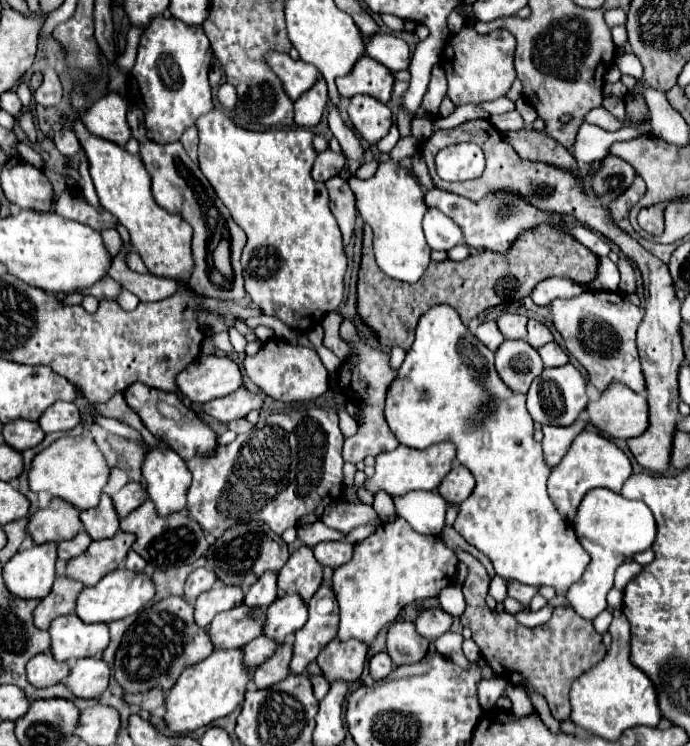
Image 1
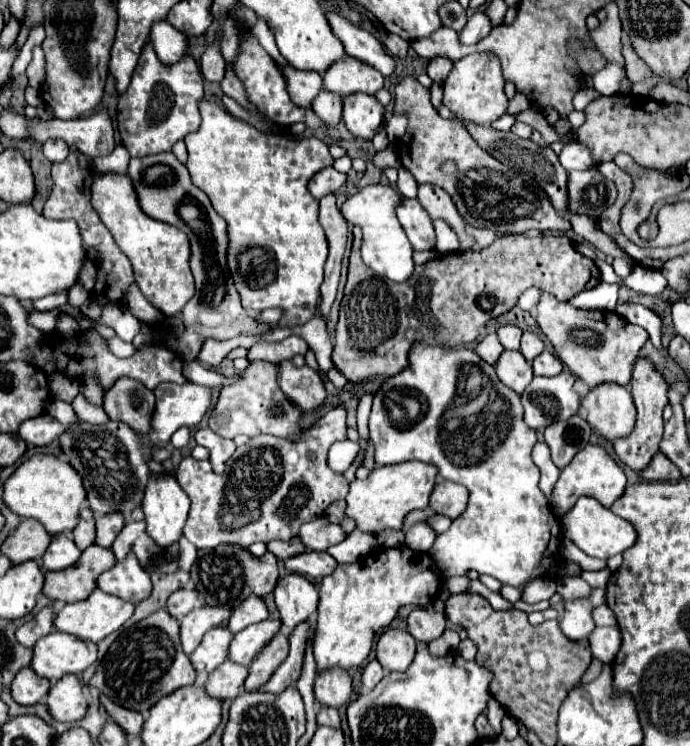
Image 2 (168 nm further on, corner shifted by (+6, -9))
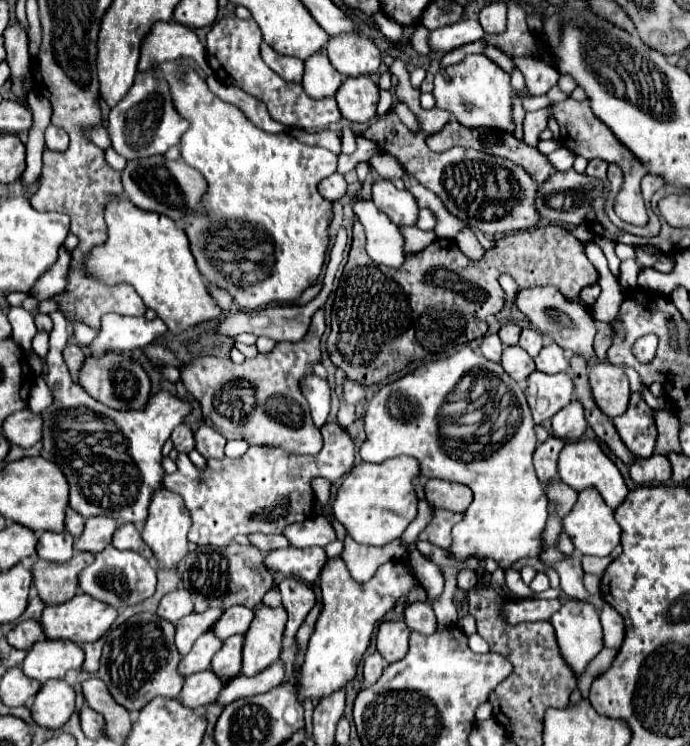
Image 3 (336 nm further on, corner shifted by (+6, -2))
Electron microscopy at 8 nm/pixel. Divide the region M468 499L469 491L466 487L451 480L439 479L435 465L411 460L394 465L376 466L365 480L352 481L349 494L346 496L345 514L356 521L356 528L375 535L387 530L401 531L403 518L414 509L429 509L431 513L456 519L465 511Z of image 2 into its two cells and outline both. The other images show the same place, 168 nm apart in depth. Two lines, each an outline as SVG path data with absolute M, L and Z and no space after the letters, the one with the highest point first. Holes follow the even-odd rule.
M419 460L404 461L394 465L376 466L365 480L355 479L350 483L349 494L346 496L345 514L356 521L362 532L375 535L382 531L401 531L403 518L410 511L429 509L430 496L436 482L439 480L438 469L435 465Z
M439 479L430 496L429 511L456 519L465 511L468 499L469 491L464 485Z

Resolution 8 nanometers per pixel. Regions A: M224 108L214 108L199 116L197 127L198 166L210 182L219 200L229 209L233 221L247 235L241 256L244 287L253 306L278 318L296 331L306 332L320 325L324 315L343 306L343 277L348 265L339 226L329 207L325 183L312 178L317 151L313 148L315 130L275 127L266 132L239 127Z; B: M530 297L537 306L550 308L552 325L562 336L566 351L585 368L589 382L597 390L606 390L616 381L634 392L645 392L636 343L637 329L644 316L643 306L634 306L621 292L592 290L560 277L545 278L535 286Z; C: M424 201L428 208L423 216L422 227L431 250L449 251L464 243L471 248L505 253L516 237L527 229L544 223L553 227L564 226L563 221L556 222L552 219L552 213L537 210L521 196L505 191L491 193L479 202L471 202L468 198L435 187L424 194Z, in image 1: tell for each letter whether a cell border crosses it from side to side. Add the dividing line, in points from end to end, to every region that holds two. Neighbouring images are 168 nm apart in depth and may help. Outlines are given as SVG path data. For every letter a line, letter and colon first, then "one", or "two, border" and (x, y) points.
A: one
B: two, border (587, 288), (574, 297), (553, 299), (548, 305)
C: two, border (428, 207), (436, 207), (452, 220), (458, 226), (464, 242)

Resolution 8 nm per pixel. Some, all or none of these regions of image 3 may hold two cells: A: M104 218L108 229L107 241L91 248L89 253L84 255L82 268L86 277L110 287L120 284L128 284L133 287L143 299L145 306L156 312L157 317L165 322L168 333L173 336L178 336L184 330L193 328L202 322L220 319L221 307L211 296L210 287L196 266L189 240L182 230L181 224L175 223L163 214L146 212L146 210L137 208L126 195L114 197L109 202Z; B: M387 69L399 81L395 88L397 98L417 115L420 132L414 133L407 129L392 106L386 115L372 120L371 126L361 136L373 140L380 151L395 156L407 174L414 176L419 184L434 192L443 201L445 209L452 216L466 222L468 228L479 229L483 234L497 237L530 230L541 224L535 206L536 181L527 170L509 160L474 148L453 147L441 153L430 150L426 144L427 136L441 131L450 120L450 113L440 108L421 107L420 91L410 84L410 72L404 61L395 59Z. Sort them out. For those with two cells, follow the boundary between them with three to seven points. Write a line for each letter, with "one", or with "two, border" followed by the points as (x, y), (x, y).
A: one
B: one

